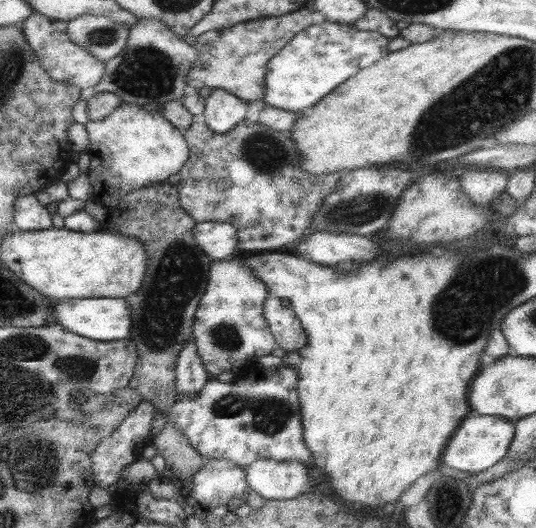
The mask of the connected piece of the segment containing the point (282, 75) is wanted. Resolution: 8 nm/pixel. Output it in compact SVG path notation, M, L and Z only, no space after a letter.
M317 19L313 25L294 35L267 63L263 103L295 113L307 111L359 70L389 54L389 40L381 33L360 30L353 24Z

